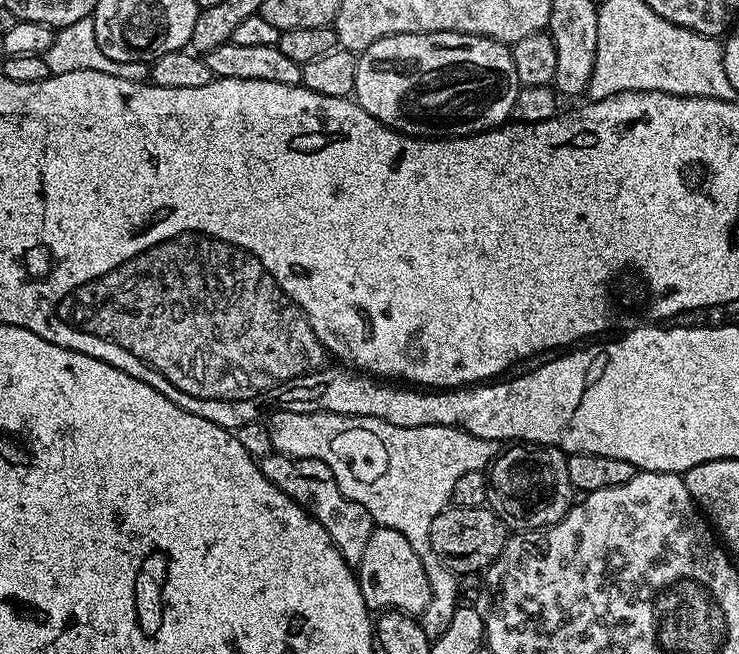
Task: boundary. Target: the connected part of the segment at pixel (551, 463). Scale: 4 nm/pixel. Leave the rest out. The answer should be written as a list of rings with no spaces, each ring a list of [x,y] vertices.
[[[516,442],[499,453],[490,465],[487,507],[516,532],[535,532],[557,524],[574,503],[574,489],[566,471],[568,456],[553,444]]]

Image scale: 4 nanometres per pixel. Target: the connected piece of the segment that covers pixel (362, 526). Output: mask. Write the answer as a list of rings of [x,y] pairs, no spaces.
[[[269,452],[258,460],[262,474],[282,490],[282,494],[289,496],[296,504],[302,505],[311,516],[330,534],[330,542],[338,546],[342,558],[350,565],[359,565],[362,553],[366,551],[366,542],[370,539],[374,521],[370,510],[358,502],[348,500],[346,494],[338,486],[330,466],[318,458],[298,458],[287,456],[281,452]]]

